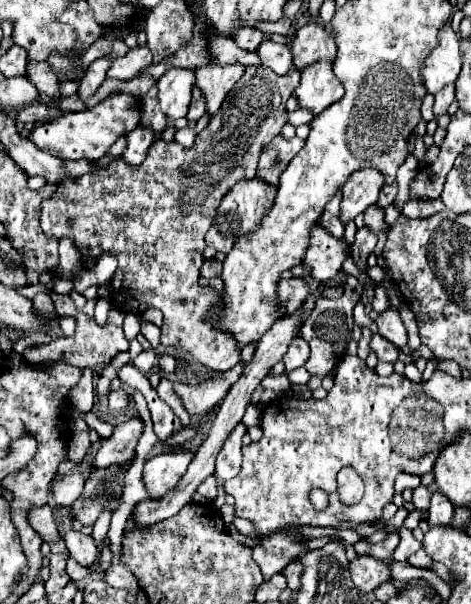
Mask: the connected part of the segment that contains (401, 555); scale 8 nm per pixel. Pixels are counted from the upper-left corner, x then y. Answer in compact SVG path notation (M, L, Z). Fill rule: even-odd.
M402 527L402 529L400 529L400 545L398 545L396 551L394 551L394 559L396 559L396 561L406 561L408 555L416 553L420 547L422 547L422 545L420 545L420 541L414 539L412 531L408 531L408 529Z

